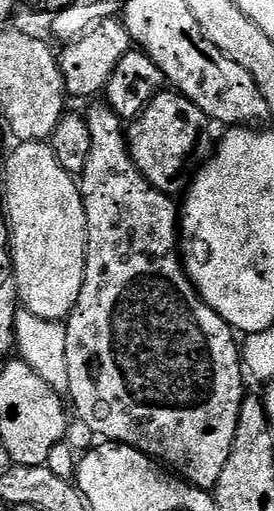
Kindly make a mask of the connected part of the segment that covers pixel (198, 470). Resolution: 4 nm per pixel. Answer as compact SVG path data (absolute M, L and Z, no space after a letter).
M98 102L90 112L87 112L87 119L91 130L91 154L87 154L87 166L79 177L83 210L87 214L87 246L83 290L79 290L79 302L75 302L75 310L68 316L65 324L69 383L67 396L76 419L91 426L94 437L105 442L130 444L132 448L137 448L145 455L156 458L162 465L180 474L196 488L209 490L219 482L219 474L223 474L223 466L227 466L227 458L231 458L231 446L235 442L235 426L239 426L239 410L247 395L246 377L243 375L243 352L239 347L239 340L236 340L238 337L234 329L230 328L228 322L219 314L215 314L215 310L211 310L207 302L203 302L197 288L189 281L179 251L178 205L176 203L173 205L174 197L170 193L160 192L155 186L151 186L151 182L147 182L147 178L143 178L143 174L135 166L129 153L121 117L112 112L108 104Z

